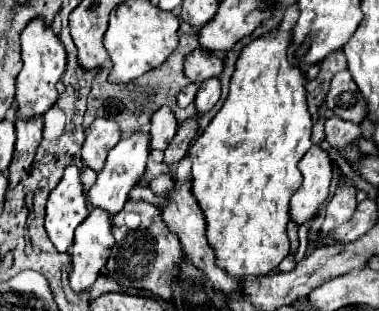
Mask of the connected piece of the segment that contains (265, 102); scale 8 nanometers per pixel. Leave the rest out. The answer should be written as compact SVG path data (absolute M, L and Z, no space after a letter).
M290 32L268 34L244 46L226 102L188 150L192 158L192 194L206 218L206 238L216 254L216 266L230 276L266 276L290 254L286 236L288 204L302 182L298 162L312 146L312 120L306 106L306 78L300 66L288 62L288 46Z

